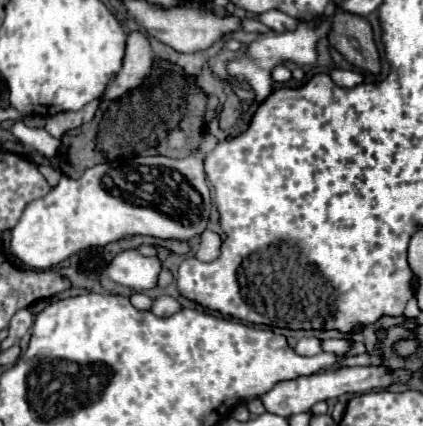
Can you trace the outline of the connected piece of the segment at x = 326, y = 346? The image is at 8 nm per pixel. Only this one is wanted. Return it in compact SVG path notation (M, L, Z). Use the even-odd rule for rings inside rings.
M326 339L322 343L322 349L328 353L336 353L336 355L346 355L350 349L350 341L348 339Z

